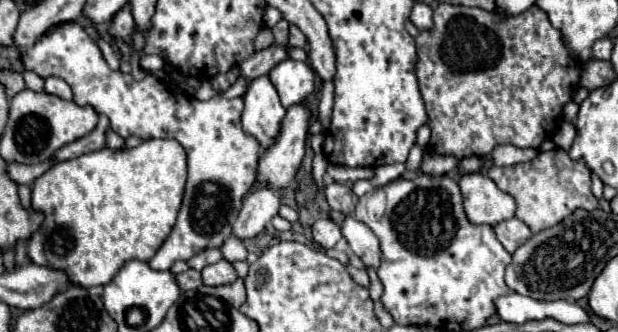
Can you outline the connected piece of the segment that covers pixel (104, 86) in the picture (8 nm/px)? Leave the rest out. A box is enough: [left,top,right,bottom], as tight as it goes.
[23,23,259,271]

